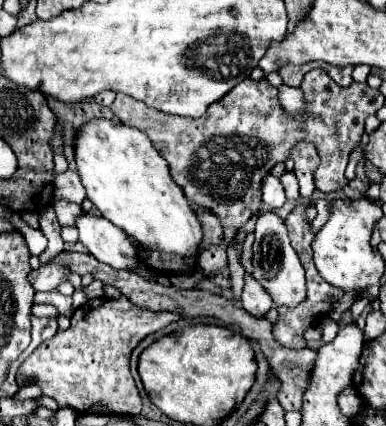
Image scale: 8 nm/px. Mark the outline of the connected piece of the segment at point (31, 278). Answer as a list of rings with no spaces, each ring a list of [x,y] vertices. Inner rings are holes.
[[[46,263],[40,269],[28,273],[28,283],[34,287],[34,291],[54,291],[58,283],[66,281],[66,275],[70,275],[66,267],[56,263]]]

